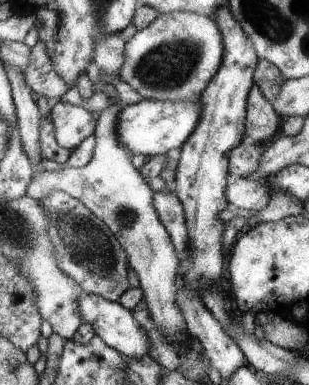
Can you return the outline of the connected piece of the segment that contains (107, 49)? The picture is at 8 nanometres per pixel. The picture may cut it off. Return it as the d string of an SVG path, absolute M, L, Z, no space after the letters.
M120 33L106 34L97 42L94 62L104 74L120 78L120 68L124 64L125 42Z

